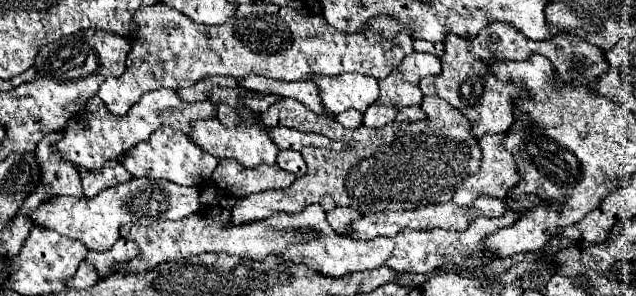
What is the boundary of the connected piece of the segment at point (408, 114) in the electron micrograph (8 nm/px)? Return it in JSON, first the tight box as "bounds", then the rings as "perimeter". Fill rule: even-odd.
{"bounds":[396,105,425,121],"perimeter":[[[420,105],[413,107],[405,107],[399,111],[396,121],[418,121],[425,117],[424,113],[421,111]]]}

